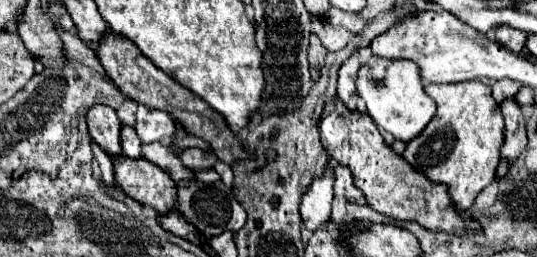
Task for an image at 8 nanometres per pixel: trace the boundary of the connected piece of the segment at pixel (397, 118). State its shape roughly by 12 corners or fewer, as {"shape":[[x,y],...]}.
{"shape":[[414,62],[358,70],[368,116],[402,142],[436,114]]}

